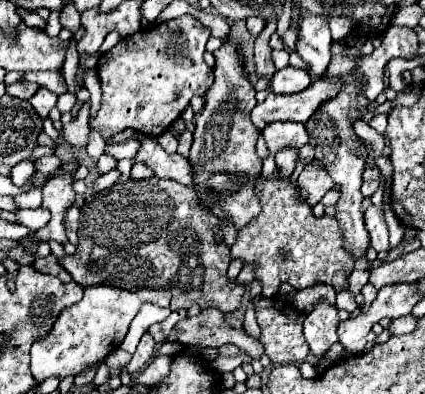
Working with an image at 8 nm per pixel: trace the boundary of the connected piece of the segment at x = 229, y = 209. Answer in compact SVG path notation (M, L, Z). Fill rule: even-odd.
M226 40L214 56L216 56L216 66L214 66L216 80L208 90L206 104L196 120L194 142L188 158L190 158L190 166L194 166L194 190L198 194L198 204L202 206L202 210L206 212L212 210L208 206L208 198L212 198L214 206L218 206L228 216L232 226L240 230L242 226L246 226L246 222L250 222L262 212L258 194L254 194L254 180L262 170L262 160L256 156L256 142L260 132L250 120L250 112L256 106L256 98L254 98L256 92L242 70L242 60L240 54L236 52L234 42ZM218 172L234 174L234 178L238 178L240 182L240 188L234 194L226 194L226 198L222 198L222 194L218 194L216 190L210 190L210 186L206 186L206 178Z

